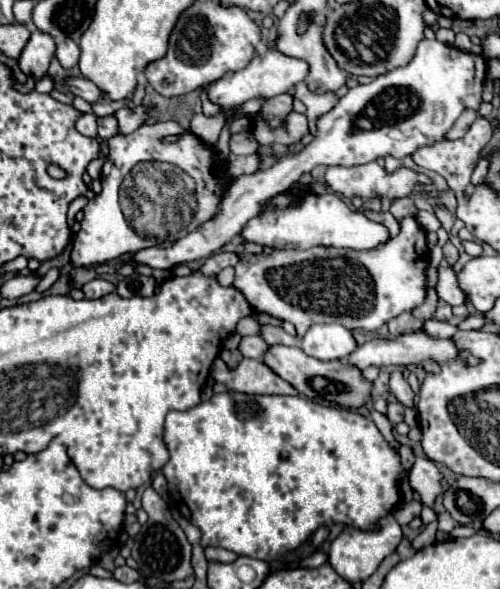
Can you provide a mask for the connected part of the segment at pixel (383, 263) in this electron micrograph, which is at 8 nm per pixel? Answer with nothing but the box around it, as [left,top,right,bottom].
[233,217,427,337]

